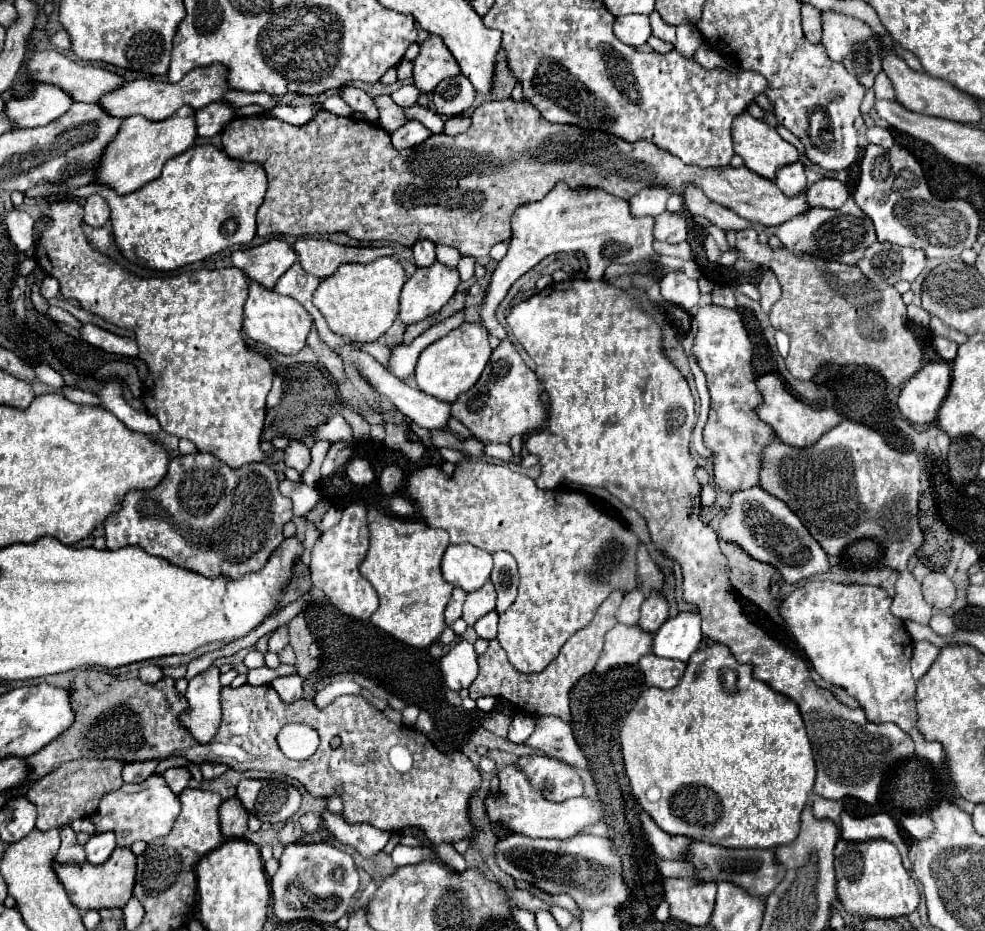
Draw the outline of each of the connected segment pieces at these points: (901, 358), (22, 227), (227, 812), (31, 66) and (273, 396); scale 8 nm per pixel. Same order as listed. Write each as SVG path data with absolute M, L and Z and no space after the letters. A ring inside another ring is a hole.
M752 228L736 232L736 250L746 260L768 266L782 286L782 296L770 312L770 322L774 328L782 328L790 334L786 368L794 378L810 380L824 362L860 364L880 370L884 380L898 388L920 370L922 350L908 330L906 306L894 286L870 282L858 266L842 266L808 254L792 256L792 264L762 264L772 260L774 254L772 248L760 244L756 236Z
M12 208L6 216L6 226L12 242L20 252L26 252L34 246L34 218L22 210Z
M228 798L222 802L222 806L220 806L220 828L222 828L224 840L246 838L248 812L238 802L238 798Z
M44 50L44 52L34 52L34 56L28 60L28 74L34 82L50 82L50 84L58 84L62 86L62 90L66 90L76 102L98 102L104 94L118 90L126 84L126 80L118 74L112 74L104 68L98 66L82 66L66 56L62 56L56 50Z
M276 376L276 378L274 378L274 384L272 384L272 390L268 392L266 398L266 406L268 408L278 406L278 402L280 402L280 398L282 398L282 390L284 390L284 380L282 380L282 376Z

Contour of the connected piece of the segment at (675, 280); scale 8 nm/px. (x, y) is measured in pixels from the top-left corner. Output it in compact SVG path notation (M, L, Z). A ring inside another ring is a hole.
M672 270L660 278L662 296L666 302L676 304L678 308L690 312L698 306L700 300L700 288L698 280L688 278L682 270Z

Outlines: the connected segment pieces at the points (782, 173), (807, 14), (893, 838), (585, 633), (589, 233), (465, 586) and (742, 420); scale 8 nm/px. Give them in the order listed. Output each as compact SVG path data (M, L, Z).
M792 162L786 166L780 166L776 170L776 178L774 184L788 196L800 194L802 190L806 190L806 176L804 176L804 166L800 162Z
M802 4L802 28L804 36L812 44L820 44L822 38L822 12L810 4Z
M842 812L840 814L840 832L844 840L856 840L856 842L864 842L864 840L872 840L872 838L886 838L890 840L902 856L902 864L910 870L910 860L908 860L908 846L900 836L900 828L898 822L890 816L890 814L874 814L874 816L856 817Z
M612 592L604 602L602 606L598 608L594 620L590 622L590 626L578 630L578 634L574 634L560 650L560 654L550 662L550 666L538 674L520 674L516 672L510 662L506 662L506 652L502 650L499 642L494 639L489 642L488 649L484 654L478 654L478 676L476 680L470 684L468 692L470 692L470 698L482 698L482 696L494 696L498 700L506 700L506 702L512 702L514 706L518 706L522 712L526 714L532 714L532 716L556 716L564 722L572 722L570 718L570 690L572 686L576 684L578 678L586 676L586 674L592 674L594 672L594 664L596 664L596 658L600 656L600 650L602 650L602 640L606 636L606 632L610 628L616 626L616 608L620 606L622 602L622 594L620 592Z
M556 182L556 186L542 200L518 206L518 210L514 210L510 218L510 226L512 226L512 238L510 238L508 252L494 268L490 288L486 292L486 302L480 312L484 328L500 340L506 338L506 330L494 318L494 310L504 300L508 288L522 274L526 274L530 268L534 268L540 260L544 260L550 254L560 254L560 252L566 254L566 252L582 250L589 264L586 276L591 280L600 280L606 266L616 262L634 264L642 260L653 260L672 268L684 265L684 261L677 258L667 257L667 261L663 261L663 257L654 252L652 248L654 218L652 216L634 218L630 214L628 200L608 194L602 188L588 188L588 186L570 188L566 182Z
M472 544L448 546L442 558L442 576L464 592L478 590L492 570L492 556Z
M710 304L700 308L692 320L698 328L692 354L698 358L698 364L708 378L712 398L710 416L704 426L704 444L712 452L714 488L736 494L740 490L760 486L762 452L776 440L776 434L756 414L756 408L762 406L762 394L756 388L756 376L750 366L752 342L740 314L736 310Z

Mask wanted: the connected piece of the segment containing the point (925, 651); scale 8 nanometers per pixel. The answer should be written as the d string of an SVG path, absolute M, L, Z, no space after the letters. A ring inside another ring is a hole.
M928 640L913 644L912 676L914 676L914 680L920 680L928 672L928 668L936 660L938 652L940 652L940 648Z

